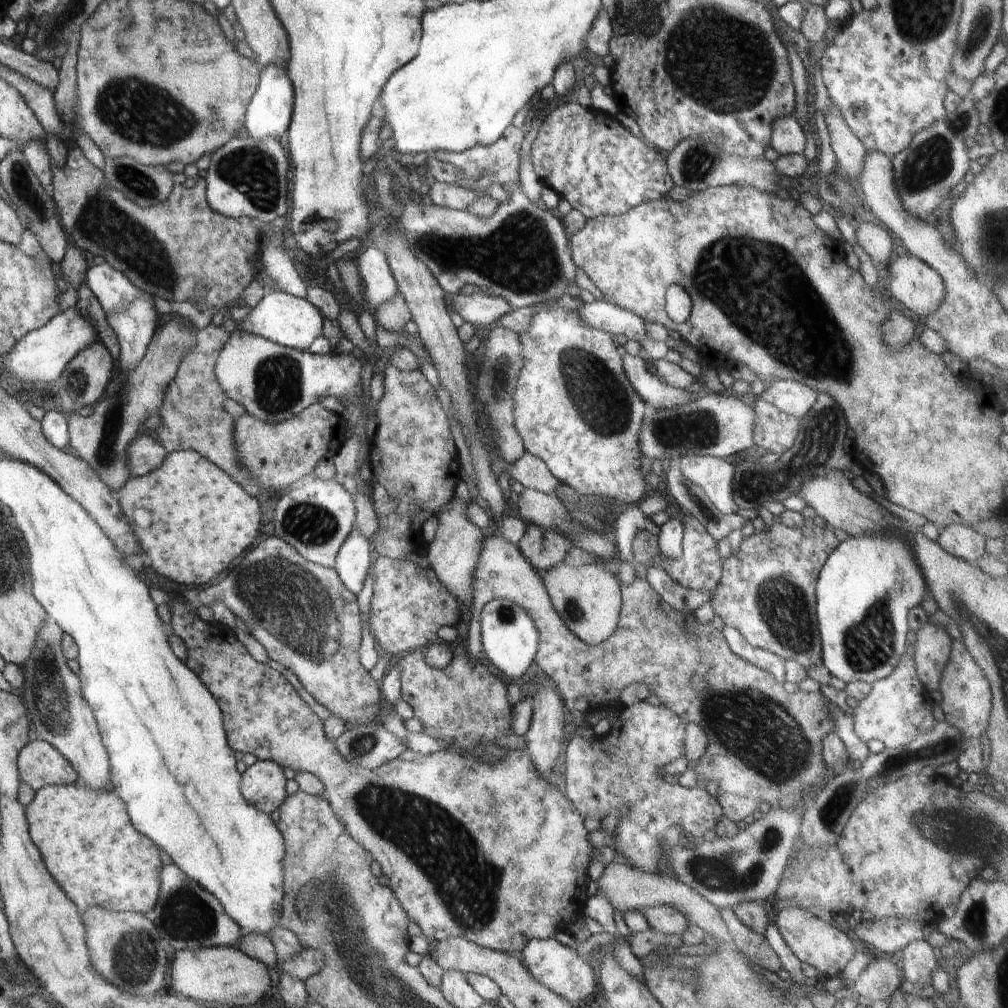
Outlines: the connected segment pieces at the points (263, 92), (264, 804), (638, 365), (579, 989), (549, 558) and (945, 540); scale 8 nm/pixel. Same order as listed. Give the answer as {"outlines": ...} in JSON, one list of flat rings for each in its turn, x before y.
{"outlines":[[[266,66,260,69,260,82,252,96,252,100,246,106,245,127,248,135,254,138,276,138,280,140,292,122,292,111,294,102,294,89,287,70,278,66]],[[258,760,241,774,242,796,248,804,264,814,271,814,282,806,286,798,286,776,283,768,271,760]],[[622,354,622,364,632,388,655,408,676,408,694,399,687,390,666,384,639,355]],[[555,937,530,940,521,953,520,964,526,966,526,972,530,972,530,976,534,976,538,984,544,984,546,988,550,988,550,992,556,992,568,1002,584,1000,596,988,596,974,592,966,583,956,559,943]],[[527,524,526,532,518,542,517,547,524,556,524,560,529,562,535,571,545,570,548,572,563,562,562,560,566,558,566,552,570,550,573,544,568,536,558,534,558,540,552,542,552,546,556,546,556,548,551,548,544,544,542,534,540,526]],[[952,523,939,528,936,542,952,556,973,565,976,560,979,561,986,554,985,540,985,537,970,526]]]}

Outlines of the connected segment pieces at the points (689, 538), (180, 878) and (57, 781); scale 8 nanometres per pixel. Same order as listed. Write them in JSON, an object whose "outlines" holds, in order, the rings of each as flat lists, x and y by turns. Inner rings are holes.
{"outlines":[[[691,515,683,518,682,556,678,560,661,560,660,564,668,576,685,588,710,591,718,586,723,571,723,553,718,551,718,544,706,531,700,521]],[[174,863,163,865,160,872,160,896,154,906,152,921,158,934,176,951,210,947,234,947,242,930,226,912,220,901,180,870]],[[45,740,30,741,17,760,21,780,35,791,49,785,70,785,76,782,74,767]]]}

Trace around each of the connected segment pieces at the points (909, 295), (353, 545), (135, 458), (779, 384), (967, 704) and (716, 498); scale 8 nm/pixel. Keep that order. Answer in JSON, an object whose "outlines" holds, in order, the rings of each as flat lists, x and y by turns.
{"outlines":[[[898,254,886,266,888,274,888,286,890,295,893,295,900,304,918,314,918,316,930,316,936,312,946,296,946,284,941,276,929,264,916,258,914,255]],[[354,528,339,548,334,569,344,586,358,595,374,561,373,537,367,538,358,528]],[[143,433,128,450,130,476,145,475,156,470,164,462,166,454,166,449,162,444]],[[778,379,769,382,760,396,778,410,801,419,815,406,817,392,800,381]],[[951,640,952,652,950,660,942,672,940,680,940,692,942,692,942,702,937,703,944,710,946,722,958,730,964,732,964,742,968,748,958,756,956,764,959,770,964,770,974,778,979,777,986,769,982,764,982,752,984,752,985,743,980,741,982,732,986,730,992,708,990,708,990,698,992,698,990,685,977,662,974,662,970,652,964,646,963,641]],[[684,456,676,464,682,476,703,488,720,513,735,513,739,508,732,500,733,462,712,456]]]}

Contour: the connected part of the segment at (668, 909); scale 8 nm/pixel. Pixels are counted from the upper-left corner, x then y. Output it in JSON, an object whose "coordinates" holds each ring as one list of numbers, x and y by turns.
{"coordinates":[[656,905,654,908,643,908,641,912,651,929,658,933,681,936,688,928,686,916,682,916,682,912,678,912,672,906]]}

